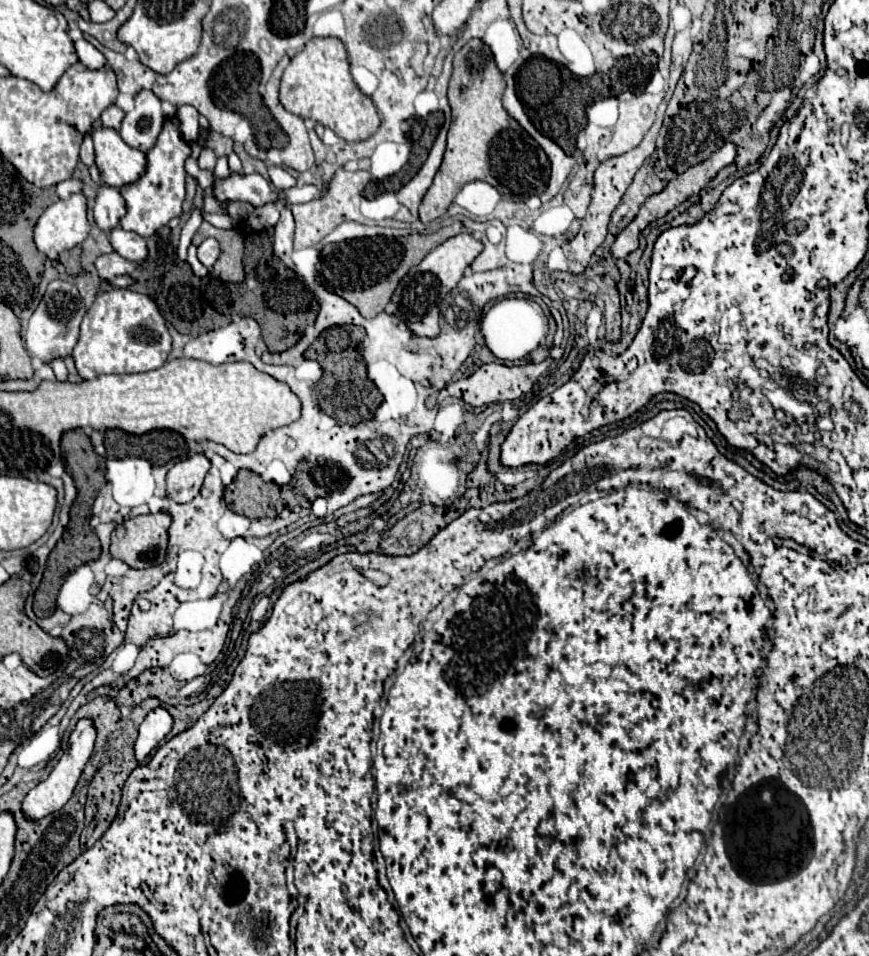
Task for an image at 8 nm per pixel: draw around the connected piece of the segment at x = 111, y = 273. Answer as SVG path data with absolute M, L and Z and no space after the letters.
M108 253L108 255L100 255L96 259L96 271L98 271L98 277L104 279L104 281L112 281L114 277L120 277L120 275L128 275L130 271L136 269L136 263L130 263L126 259L122 259L118 253Z

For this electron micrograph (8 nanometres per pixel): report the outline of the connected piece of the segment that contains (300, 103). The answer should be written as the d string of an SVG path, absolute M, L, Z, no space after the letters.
M312 28L304 30L308 41L304 43L303 49L296 53L290 61L290 65L284 69L282 75L282 85L280 85L280 103L284 105L286 111L302 117L302 119L312 119L324 127L330 127L338 137L342 137L348 143L356 143L356 141L364 141L370 135L374 135L380 127L380 117L376 113L376 107L372 103L370 97L362 95L360 89L354 83L352 77L352 63L350 63L348 53L342 45L340 39L336 37L314 37Z

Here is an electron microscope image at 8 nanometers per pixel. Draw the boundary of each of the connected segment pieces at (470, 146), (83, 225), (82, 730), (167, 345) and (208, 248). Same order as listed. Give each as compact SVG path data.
M470 39L454 55L454 71L452 71L452 79L450 79L450 87L448 87L448 99L450 99L450 107L452 107L452 125L448 131L448 147L446 147L444 161L434 177L432 187L428 189L428 193L422 199L422 205L420 205L422 223L430 223L430 221L442 217L446 213L446 209L452 205L460 187L464 183L470 183L476 179L490 183L492 187L496 187L500 191L502 197L510 197L516 201L526 201L532 195L540 197L546 191L550 173L552 173L550 159L548 159L546 151L508 115L508 111L502 105L502 93L504 93L504 77L494 63L494 55L492 55L490 47L480 39Z
M76 193L66 201L56 201L40 215L36 223L36 247L48 255L48 259L56 259L58 253L80 245L90 233L86 215L88 207L82 193Z
M80 719L78 725L74 727L72 735L70 735L70 741L68 741L68 749L66 753L62 755L62 759L58 761L58 765L52 769L52 773L48 775L46 781L38 783L38 787L30 789L28 795L22 799L22 813L28 821L40 821L44 819L46 815L62 809L66 805L66 801L72 797L72 791L82 775L82 769L86 765L86 761L90 759L92 755L92 749L94 749L94 739L96 739L96 729L92 725L90 719Z
M112 289L98 293L84 315L80 339L74 347L74 363L82 379L96 379L106 373L144 373L166 363L172 349L172 337L152 297Z
M214 237L204 239L202 245L198 247L198 259L200 259L200 263L202 263L204 267L208 267L208 269L212 269L212 265L214 265L216 259L218 259L218 255L220 255L220 247L218 247L218 241L216 241Z

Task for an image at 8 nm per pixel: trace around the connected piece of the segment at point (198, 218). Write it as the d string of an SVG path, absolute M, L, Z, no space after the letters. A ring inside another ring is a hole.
M194 209L191 212L190 218L183 226L179 239L177 254L178 258L182 259L182 261L186 261L186 257L188 257L187 250L191 245L194 234L199 229L202 222L202 211L200 209Z

